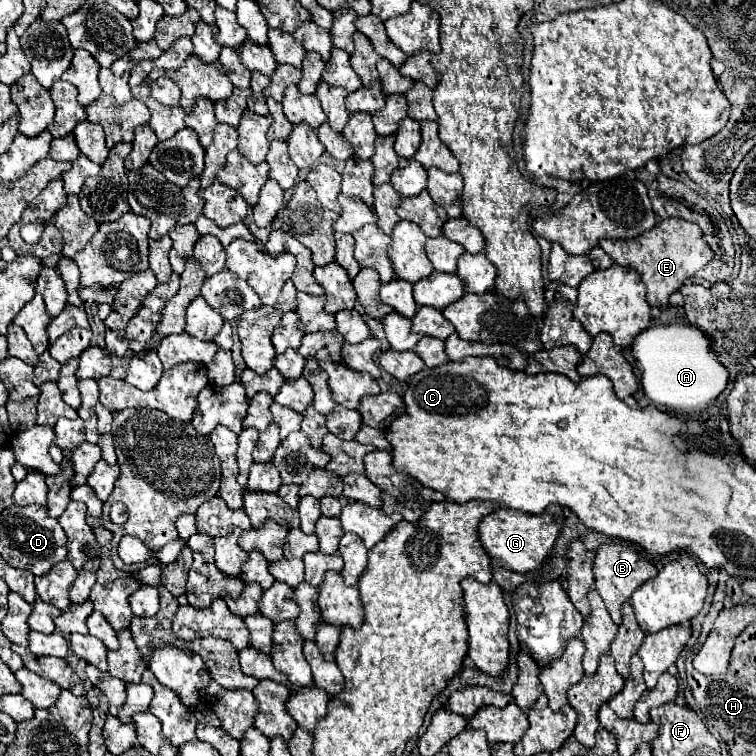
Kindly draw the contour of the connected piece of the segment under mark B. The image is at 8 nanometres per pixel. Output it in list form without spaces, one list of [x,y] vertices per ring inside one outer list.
[[[612,542],[612,544],[604,544],[596,556],[594,556],[594,580],[596,580],[596,590],[600,592],[614,624],[620,624],[620,608],[624,602],[630,600],[632,592],[638,590],[640,586],[644,586],[654,574],[656,574],[656,566],[652,562],[648,562],[636,548],[632,548],[630,544],[618,544],[618,542]]]

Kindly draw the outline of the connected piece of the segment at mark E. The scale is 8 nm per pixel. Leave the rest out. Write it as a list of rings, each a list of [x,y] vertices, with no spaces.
[[[682,218],[662,220],[652,230],[632,240],[600,240],[600,248],[612,258],[612,262],[620,266],[630,266],[640,272],[642,282],[648,290],[646,300],[650,306],[666,306],[670,294],[680,290],[684,280],[692,278],[714,258],[714,252],[702,236],[702,230]]]

